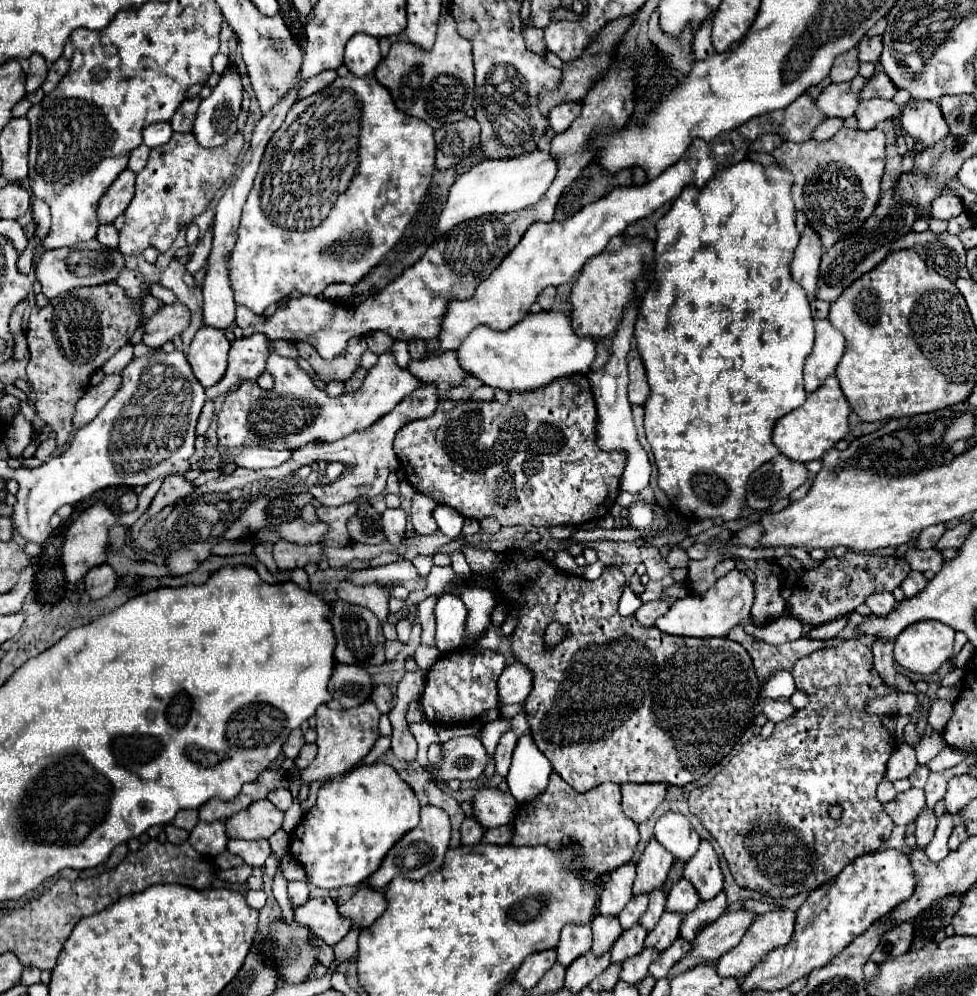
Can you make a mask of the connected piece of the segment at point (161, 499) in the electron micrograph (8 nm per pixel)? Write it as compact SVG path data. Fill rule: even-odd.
M180 474L168 476L164 480L164 484L160 486L158 494L154 496L154 502L150 504L148 514L156 516L162 508L166 508L168 504L174 504L178 498L188 496L192 490L194 490L194 484L192 482L184 482L184 476L180 476Z

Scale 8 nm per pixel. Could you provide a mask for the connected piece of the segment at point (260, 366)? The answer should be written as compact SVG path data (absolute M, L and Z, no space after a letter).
M262 334L234 340L230 346L228 370L218 384L206 388L206 400L214 400L216 396L226 394L234 384L242 380L256 380L266 370L268 354L270 340Z

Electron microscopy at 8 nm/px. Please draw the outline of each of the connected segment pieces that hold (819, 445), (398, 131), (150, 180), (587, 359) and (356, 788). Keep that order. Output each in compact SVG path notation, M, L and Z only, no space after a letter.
M830 376L822 384L822 388L808 394L806 402L798 410L788 412L786 416L782 416L776 422L772 440L780 448L780 452L794 462L818 460L818 458L822 458L822 454L828 448L832 448L838 440L842 440L846 436L846 432L848 432L848 414L850 414L850 406L848 406L848 402L846 402L846 398L840 390L838 378Z
M348 74L344 78L336 78L324 90L298 100L290 108L284 124L270 138L270 144L264 152L260 170L256 174L254 186L248 194L248 200L246 200L246 206L242 212L242 220L240 220L240 228L238 228L238 242L236 242L232 258L230 258L230 276L232 276L232 290L234 290L236 304L242 304L256 314L264 314L266 308L270 308L272 304L280 304L282 298L304 296L304 294L316 296L316 294L322 294L322 290L330 284L336 284L336 282L356 284L358 280L362 280L364 272L374 268L374 264L378 264L378 260L382 260L382 256L390 248L394 248L394 244L404 234L406 224L414 218L420 198L428 192L428 186L432 180L434 152L436 152L434 150L434 130L430 126L422 124L422 120L410 120L408 116L402 116L402 112L398 112L394 108L394 102L390 100L390 92L386 92L386 88L382 88L382 84L378 84L378 80L374 80L374 76L358 78L354 74Z
M174 134L170 142L154 148L146 168L136 176L136 194L126 208L126 222L120 230L120 250L126 256L142 254L150 246L158 252L166 252L180 228L206 210L218 188L232 174L242 146L242 134L230 138L222 148L202 148L192 134Z
M540 312L540 314L528 314L524 320L520 320L510 330L498 332L488 326L474 328L466 340L456 350L458 364L464 368L468 376L478 378L484 386L490 386L492 390L506 390L506 392L530 392L536 388L542 388L550 384L556 378L564 378L570 374L586 374L590 370L590 364L596 356L596 342L590 336L576 336L570 328L570 318L562 312Z
M382 762L360 764L346 776L326 782L318 790L318 800L312 810L304 816L300 826L292 832L294 840L290 850L294 858L304 866L308 880L320 888L340 888L340 886L358 886L368 876L372 876L386 852L396 844L396 840L420 824L420 802L414 790L400 778L400 774Z

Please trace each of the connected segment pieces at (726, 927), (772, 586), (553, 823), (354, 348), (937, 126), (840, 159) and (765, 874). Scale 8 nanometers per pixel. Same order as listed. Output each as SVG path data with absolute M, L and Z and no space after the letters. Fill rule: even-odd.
M746 910L724 912L716 922L702 928L702 932L692 942L692 950L678 964L674 964L670 976L678 976L698 964L718 960L722 954L726 954L726 950L734 948L740 942L754 916L756 914Z
M750 560L746 564L756 574L756 580L754 580L756 600L754 600L750 618L756 626L762 626L770 620L780 618L786 610L786 602L780 596L784 570L782 566L778 566L778 562L770 562L770 560Z
M556 772L550 774L548 788L540 792L530 802L516 808L514 816L514 846L548 846L552 850L562 850L574 846L578 852L576 864L572 868L584 872L586 882L594 882L598 876L604 876L632 860L634 848L638 844L638 826L624 816L620 810L620 786L618 784L600 784L588 792L576 792L566 784Z
M348 342L346 350L330 362L320 360L318 352L314 352L314 348L310 348L310 344L296 344L296 350L304 360L310 362L310 366L318 374L318 378L328 384L332 380L344 382L354 374L354 370L358 368L360 356L366 350L366 342Z
M916 100L906 106L900 122L908 130L908 134L912 134L924 146L932 146L948 134L948 124L942 116L940 106L930 100Z
M840 128L830 140L806 140L802 144L782 142L780 148L772 152L776 162L794 174L792 198L798 210L804 210L808 216L808 224L814 224L816 232L822 236L824 250L832 248L840 238L860 228L860 224L874 212L874 206L880 200L880 180L884 174L884 132L880 128L872 128L868 132Z
M852 638L852 640L840 640L836 646L832 648L824 648L824 650L818 650L818 652L812 652L810 656L802 658L796 662L794 666L794 680L796 680L796 688L806 692L808 698L810 698L810 704L804 708L804 710L796 710L790 718L782 720L776 724L774 732L770 738L764 738L762 742L746 742L738 754L712 778L712 782L708 782L706 786L700 786L696 788L690 798L688 798L688 804L690 804L690 812L710 830L710 834L716 838L716 842L720 844L726 860L728 860L728 866L730 866L730 872L736 880L736 884L740 888L748 888L748 890L754 890L754 892L760 892L762 896L766 898L790 898L790 896L796 896L796 894L802 894L802 892L812 892L816 890L818 886L834 880L842 868L846 864L850 864L852 860L856 860L858 856L864 856L864 854L870 854L874 850L878 850L892 834L892 828L894 828L894 822L884 814L882 810L882 804L878 802L876 798L876 786L880 784L880 780L884 778L886 774L886 762L892 754L892 750L896 748L896 740L892 738L892 734L882 726L882 716L870 716L864 712L864 704L870 700L870 698L876 698L876 696L884 696L884 694L890 694L894 692L894 688L890 686L884 686L882 678L878 676L878 672L872 668L872 650L870 646L862 644L858 638ZM838 804L842 808L842 816L838 820L834 820L830 814L828 814L828 806L834 806Z

